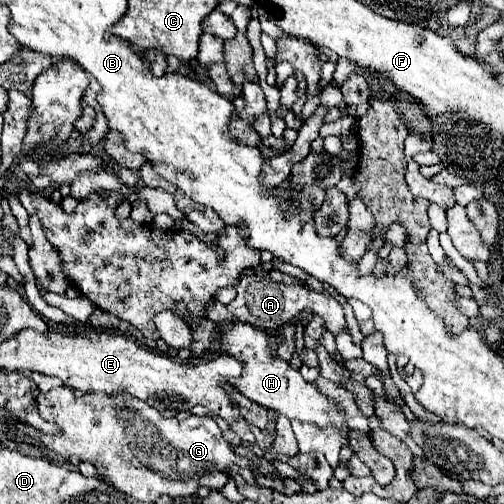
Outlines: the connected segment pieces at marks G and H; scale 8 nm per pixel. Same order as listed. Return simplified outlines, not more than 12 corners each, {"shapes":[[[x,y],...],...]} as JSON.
{"shapes":[[[53,387],[39,435],[139,501],[219,491],[233,453],[211,417]],[[223,325],[221,351],[243,363],[229,379],[247,399],[319,427],[337,403],[271,355],[281,337]]]}

